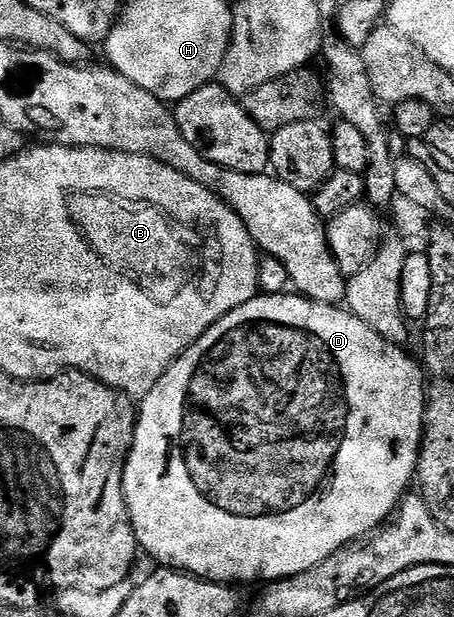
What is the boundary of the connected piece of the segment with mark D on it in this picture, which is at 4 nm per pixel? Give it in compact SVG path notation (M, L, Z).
M282 293L277 295L258 294L256 299L247 301L243 305L239 305L231 313L224 315L215 325L211 325L211 329L207 329L207 333L203 333L203 337L199 337L194 341L186 351L184 351L172 365L165 370L163 377L151 389L151 393L147 393L140 400L139 410L137 412L137 428L133 434L133 448L129 451L129 456L125 462L125 472L123 473L123 493L125 494L125 504L129 510L129 516L133 522L133 531L137 535L137 541L142 552L145 551L153 559L158 559L160 566L165 569L176 569L186 572L190 575L196 575L199 579L212 579L215 583L223 583L226 585L238 585L237 583L257 583L262 581L276 581L279 579L289 579L293 575L303 573L307 569L311 569L315 565L319 565L319 561L323 561L331 555L331 553L344 547L352 541L358 540L360 537L372 533L388 520L389 516L397 510L397 504L401 502L403 496L410 490L409 482L414 482L417 474L417 459L420 457L421 436L424 433L424 413L426 400L426 373L422 364L412 359L405 352L404 346L398 345L385 339L379 333L375 333L375 329L371 329L371 325L367 325L355 317L353 312L341 305L331 303L320 303L314 299L306 299L300 293Z

